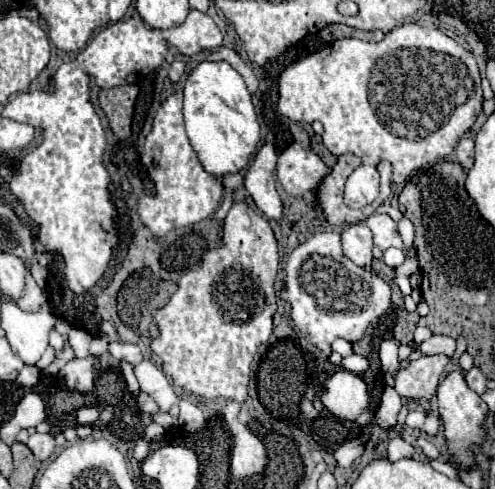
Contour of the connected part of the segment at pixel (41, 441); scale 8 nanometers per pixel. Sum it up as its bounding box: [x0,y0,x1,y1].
[26,433,54,461]

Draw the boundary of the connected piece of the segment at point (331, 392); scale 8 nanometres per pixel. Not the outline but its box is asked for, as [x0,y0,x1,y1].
[320,369,380,429]

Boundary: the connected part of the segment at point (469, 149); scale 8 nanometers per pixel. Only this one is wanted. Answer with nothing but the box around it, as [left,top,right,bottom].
[456,137,474,169]

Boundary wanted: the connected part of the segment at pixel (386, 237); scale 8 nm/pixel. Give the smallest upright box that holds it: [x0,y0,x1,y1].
[366,213,404,251]

